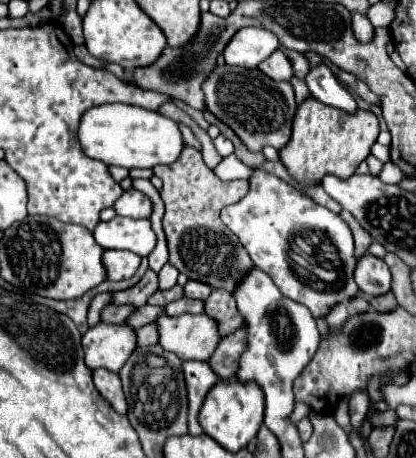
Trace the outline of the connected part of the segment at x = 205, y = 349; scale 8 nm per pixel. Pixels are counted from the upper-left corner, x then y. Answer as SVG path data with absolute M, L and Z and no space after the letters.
M186 313L180 317L162 315L156 323L160 333L160 345L166 351L176 353L182 361L208 361L208 357L216 351L216 345L222 339L216 331L216 321L212 321L208 313Z

